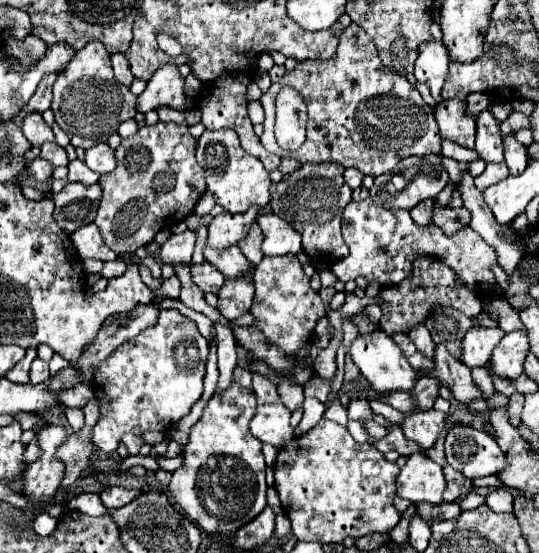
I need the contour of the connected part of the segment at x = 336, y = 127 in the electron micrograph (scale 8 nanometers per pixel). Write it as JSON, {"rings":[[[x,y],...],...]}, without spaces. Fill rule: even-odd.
{"rings":[[[357,24],[345,28],[337,52],[331,58],[299,62],[291,72],[285,72],[277,84],[271,84],[261,104],[265,110],[261,144],[273,154],[295,158],[301,164],[335,162],[343,168],[353,166],[375,178],[393,170],[401,158],[441,152],[441,136],[433,118],[433,108],[425,104],[419,90],[409,84],[407,78],[381,66],[373,40]],[[285,86],[295,88],[309,110],[307,140],[295,152],[281,150],[273,134],[275,98]]]}

